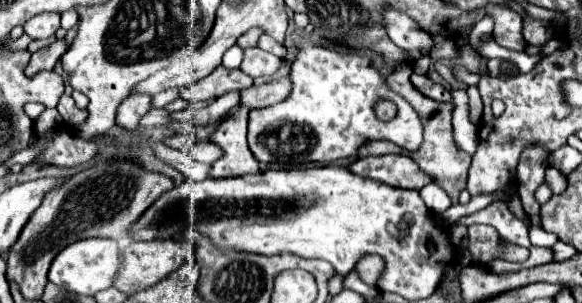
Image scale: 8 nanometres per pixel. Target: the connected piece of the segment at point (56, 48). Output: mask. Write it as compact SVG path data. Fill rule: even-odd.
M64 39L52 43L52 45L46 47L46 49L40 49L38 53L32 55L32 61L30 61L30 65L28 65L28 73L34 75L34 73L38 73L38 71L42 71L42 69L44 69L44 71L52 71L54 65L56 65L56 61L62 57L62 53L66 53L66 49L68 49L68 43L66 43Z

